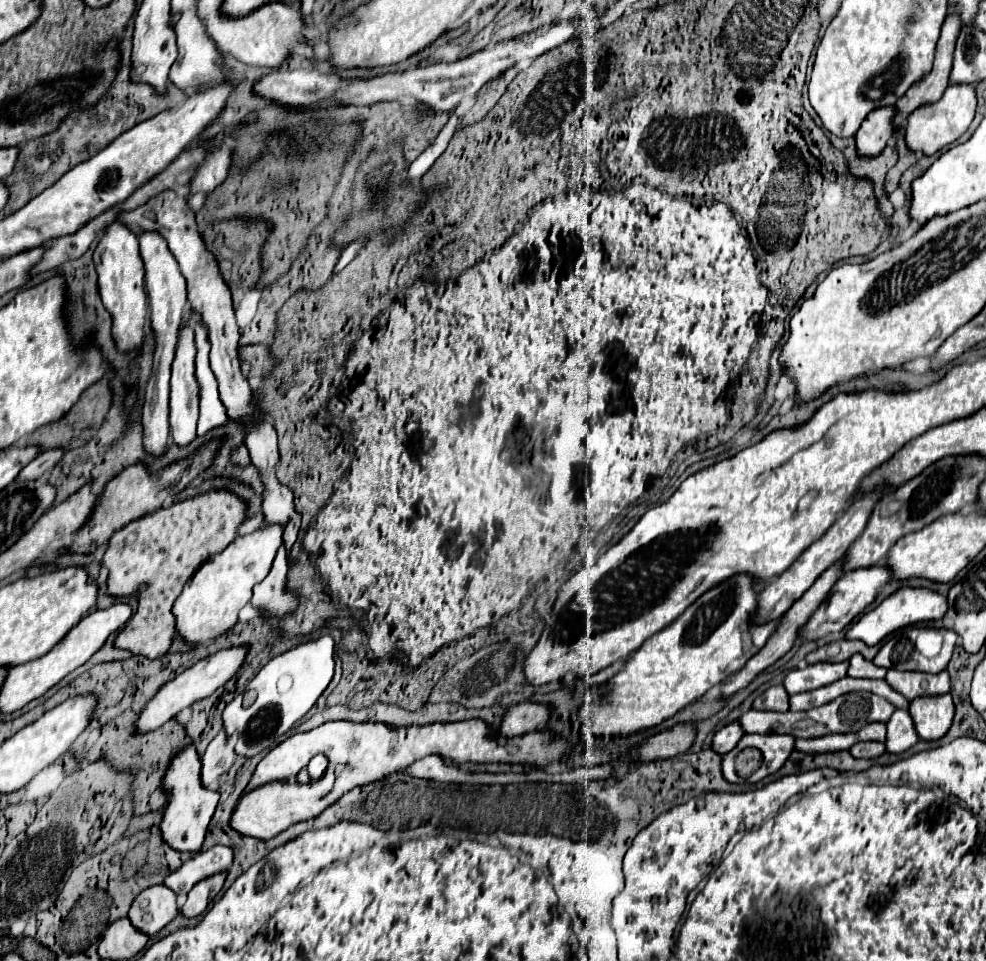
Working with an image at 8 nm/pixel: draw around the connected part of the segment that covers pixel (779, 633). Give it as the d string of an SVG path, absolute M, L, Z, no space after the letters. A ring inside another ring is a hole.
M839 559L837 563L833 563L827 571L823 571L821 573L821 577L811 585L811 589L807 589L805 591L805 595L801 597L801 599L797 599L795 603L793 603L793 607L785 613L785 617L781 619L781 623L779 623L779 627L775 629L775 633L769 637L769 641L765 643L765 647L729 681L729 683L725 683L723 685L723 695L725 697L729 697L729 695L733 695L733 693L737 693L739 689L743 689L743 687L747 687L749 685L749 681L755 677L755 675L759 675L765 667L769 667L769 665L773 665L779 657L783 657L791 647L793 647L793 643L797 641L797 637L799 637L799 631L803 629L803 625L811 619L811 615L817 611L817 607L821 605L821 601L825 601L825 597L829 595L829 591L831 591L831 587L837 583L837 579L843 575L843 571L841 571L841 565L843 565L845 561L843 559Z

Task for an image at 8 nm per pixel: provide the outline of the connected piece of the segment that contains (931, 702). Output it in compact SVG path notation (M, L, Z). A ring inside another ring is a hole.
M951 693L941 697L917 697L909 705L909 713L913 715L917 735L921 739L939 739L947 733L955 705Z

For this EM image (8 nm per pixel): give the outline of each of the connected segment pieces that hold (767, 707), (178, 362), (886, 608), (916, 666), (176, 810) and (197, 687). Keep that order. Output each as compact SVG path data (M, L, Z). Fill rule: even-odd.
M783 685L769 687L761 697L755 699L753 707L763 709L763 711L787 711L789 709L789 693L785 691Z
M185 325L181 329L179 345L175 351L173 371L171 371L171 401L169 401L169 423L171 423L171 437L177 445L187 445L195 439L197 417L199 417L199 381L195 377L195 343L193 343L193 329Z
M901 587L897 589L893 595L889 595L885 601L881 601L875 609L863 613L845 633L847 639L861 639L867 645L877 645L883 637L887 637L889 633L919 623L919 621L937 621L943 619L945 613L949 609L947 597L943 593L931 591L927 587Z
M909 629L905 633L895 633L875 655L873 663L881 665L885 669L905 669L905 671L925 671L925 673L939 673L947 667L955 643L957 643L957 633L949 629L941 629L943 635L943 647L939 655L935 657L921 657L921 653L915 647L915 637L917 629Z
M189 745L189 749L185 749L185 753L179 753L175 757L173 765L169 767L169 771L165 775L165 789L169 791L169 801L167 801L163 821L159 825L163 831L163 839L175 851L187 851L187 853L199 851L203 845L205 833L207 833L207 825L217 809L219 793L213 789L207 789L201 783L201 759L193 745Z
M237 645L237 647L227 647L227 649L221 649L205 659L201 659L199 663L195 663L193 667L185 669L183 673L179 673L173 681L165 683L161 687L161 691L157 693L157 697L153 697L153 701L149 701L149 707L143 709L139 721L137 721L137 731L139 733L147 733L147 731L153 731L157 727L161 727L163 723L167 723L171 717L179 715L181 709L193 705L195 701L203 699L203 697L209 697L211 693L215 693L219 687L223 687L231 677L237 675L237 671L241 669L241 665L245 663L245 657L249 653L249 645Z

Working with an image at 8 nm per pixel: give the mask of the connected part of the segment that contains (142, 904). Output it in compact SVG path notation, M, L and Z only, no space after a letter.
M153 885L141 891L135 897L129 911L131 923L147 935L159 933L177 915L179 915L177 895L165 885Z

